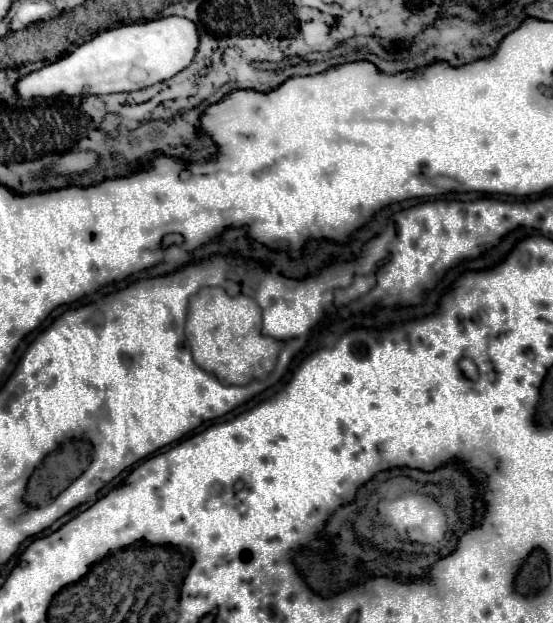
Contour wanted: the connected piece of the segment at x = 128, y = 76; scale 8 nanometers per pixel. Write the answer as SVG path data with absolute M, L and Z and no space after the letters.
M161 17L153 21L129 23L97 33L79 45L73 53L61 57L43 69L17 81L21 97L55 97L55 95L105 95L119 91L137 91L159 81L171 79L193 61L199 49L199 27L187 17Z

